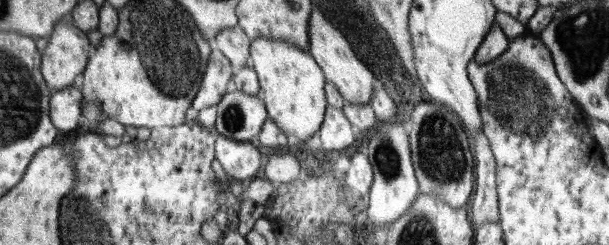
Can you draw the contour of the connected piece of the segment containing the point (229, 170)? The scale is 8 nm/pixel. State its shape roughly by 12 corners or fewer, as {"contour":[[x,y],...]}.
{"contour":[[220,134],[215,158],[230,178],[259,173],[263,150],[255,142]]}

